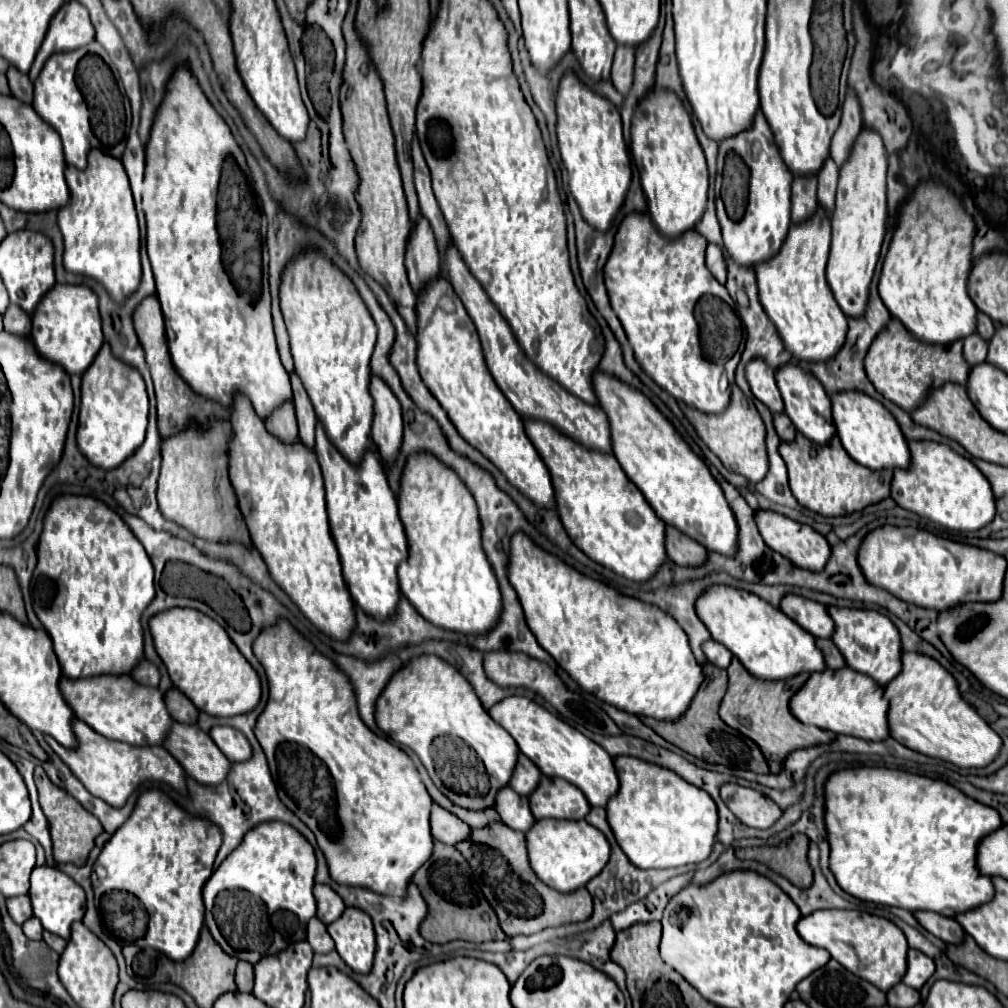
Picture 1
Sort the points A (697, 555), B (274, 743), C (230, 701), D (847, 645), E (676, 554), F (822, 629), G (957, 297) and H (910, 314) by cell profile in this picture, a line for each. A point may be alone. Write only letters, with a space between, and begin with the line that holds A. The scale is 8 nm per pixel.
A E
B
C
D
F
G H

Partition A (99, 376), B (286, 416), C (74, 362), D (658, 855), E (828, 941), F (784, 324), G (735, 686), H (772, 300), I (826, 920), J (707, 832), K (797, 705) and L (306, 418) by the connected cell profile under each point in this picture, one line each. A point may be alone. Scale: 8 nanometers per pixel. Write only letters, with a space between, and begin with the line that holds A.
A
B
C
D J
E I
F H
G
K
L

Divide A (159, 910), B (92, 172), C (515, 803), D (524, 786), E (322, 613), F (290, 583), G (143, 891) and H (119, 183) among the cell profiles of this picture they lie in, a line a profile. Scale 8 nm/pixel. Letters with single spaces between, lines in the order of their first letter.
A G
B H
C
D
E F

